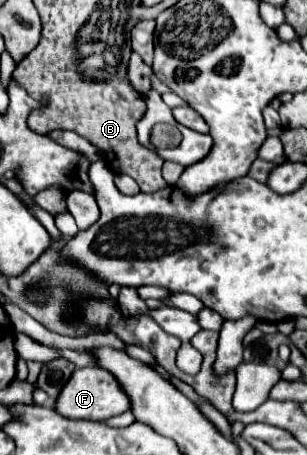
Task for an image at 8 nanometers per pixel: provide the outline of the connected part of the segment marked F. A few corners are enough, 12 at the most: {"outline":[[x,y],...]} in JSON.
{"outline":[[77,368],[55,400],[71,420],[105,422],[129,410],[107,370]]}

